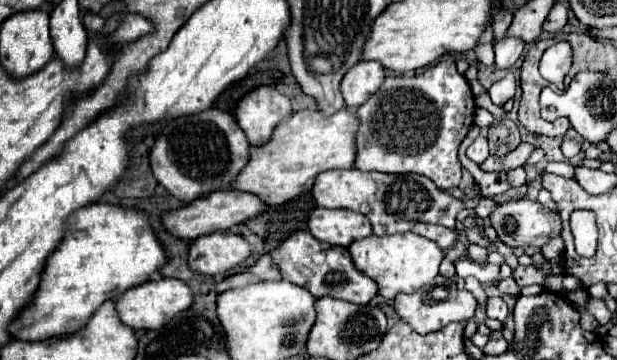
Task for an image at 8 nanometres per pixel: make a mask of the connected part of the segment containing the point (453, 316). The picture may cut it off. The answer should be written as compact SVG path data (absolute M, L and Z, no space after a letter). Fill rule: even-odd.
M438 275L432 285L426 285L426 287L422 287L416 293L398 293L396 299L394 299L394 307L396 307L396 313L404 321L408 321L418 333L430 333L430 331L442 329L444 325L448 325L452 321L468 321L470 317L474 317L478 301L476 301L476 297L470 291L458 289L458 285L452 283L452 279L446 279L446 277ZM438 285L442 285L442 287L448 289L448 297L442 299L442 301L426 301L426 297L430 297L430 291L434 287L438 287Z

